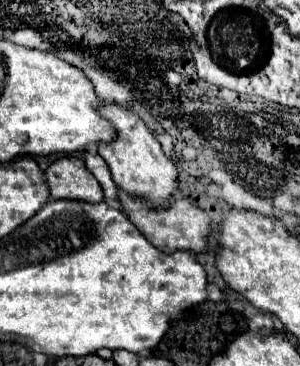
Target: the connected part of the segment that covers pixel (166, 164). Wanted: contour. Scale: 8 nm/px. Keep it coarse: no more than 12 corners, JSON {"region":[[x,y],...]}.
{"region":[[121,104],[99,114],[117,132],[99,144],[113,182],[163,206],[177,168],[145,122]]}

